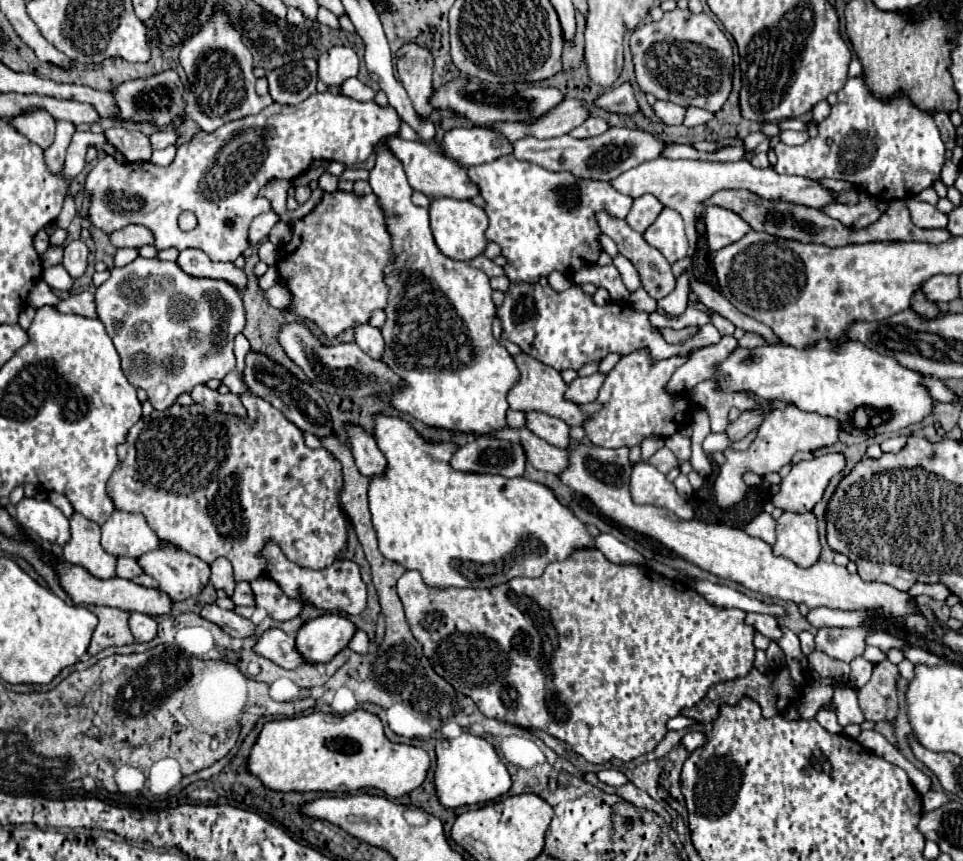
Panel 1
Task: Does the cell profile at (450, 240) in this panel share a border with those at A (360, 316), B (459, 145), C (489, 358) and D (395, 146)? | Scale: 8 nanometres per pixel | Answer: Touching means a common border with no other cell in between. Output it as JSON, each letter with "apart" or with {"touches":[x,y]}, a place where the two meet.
{"A":"apart","B":"apart","C":{"touches":[437,245]},"D":{"touches":[451,197]}}

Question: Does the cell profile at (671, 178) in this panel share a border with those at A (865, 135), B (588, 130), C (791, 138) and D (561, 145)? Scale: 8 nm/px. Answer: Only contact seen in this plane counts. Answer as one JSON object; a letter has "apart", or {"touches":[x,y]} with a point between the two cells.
{"A":{"touches":[793,174]},"B":"apart","C":"apart","D":{"touches":[635,166]}}

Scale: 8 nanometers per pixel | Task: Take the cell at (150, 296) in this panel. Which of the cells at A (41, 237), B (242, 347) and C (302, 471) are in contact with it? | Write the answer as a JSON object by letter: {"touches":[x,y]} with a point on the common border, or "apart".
{"A":"apart","B":{"touches":[233,348]},"C":{"touches":[164,408]}}

